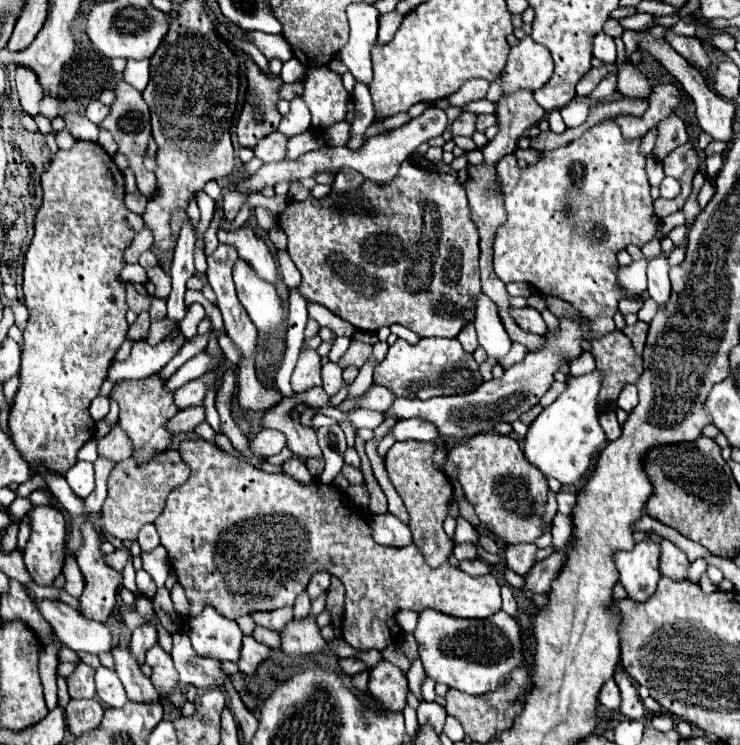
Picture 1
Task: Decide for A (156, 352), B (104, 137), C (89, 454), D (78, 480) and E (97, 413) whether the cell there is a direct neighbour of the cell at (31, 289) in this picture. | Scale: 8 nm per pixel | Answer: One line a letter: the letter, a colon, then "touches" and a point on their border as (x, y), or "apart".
A: touches (108, 369)
B: touches (104, 149)
C: touches (81, 447)
D: touches (70, 467)
E: touches (88, 407)

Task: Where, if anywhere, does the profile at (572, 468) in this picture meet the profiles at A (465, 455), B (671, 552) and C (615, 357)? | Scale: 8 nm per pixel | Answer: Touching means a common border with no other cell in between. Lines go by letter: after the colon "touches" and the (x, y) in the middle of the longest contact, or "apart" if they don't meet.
A: touches (531, 464)
B: apart
C: touches (600, 388)

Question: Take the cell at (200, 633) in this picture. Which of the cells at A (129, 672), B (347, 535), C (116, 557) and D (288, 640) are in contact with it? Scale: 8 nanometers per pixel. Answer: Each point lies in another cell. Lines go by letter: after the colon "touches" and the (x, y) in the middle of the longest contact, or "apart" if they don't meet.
A: apart
B: touches (215, 611)
C: apart
D: apart

